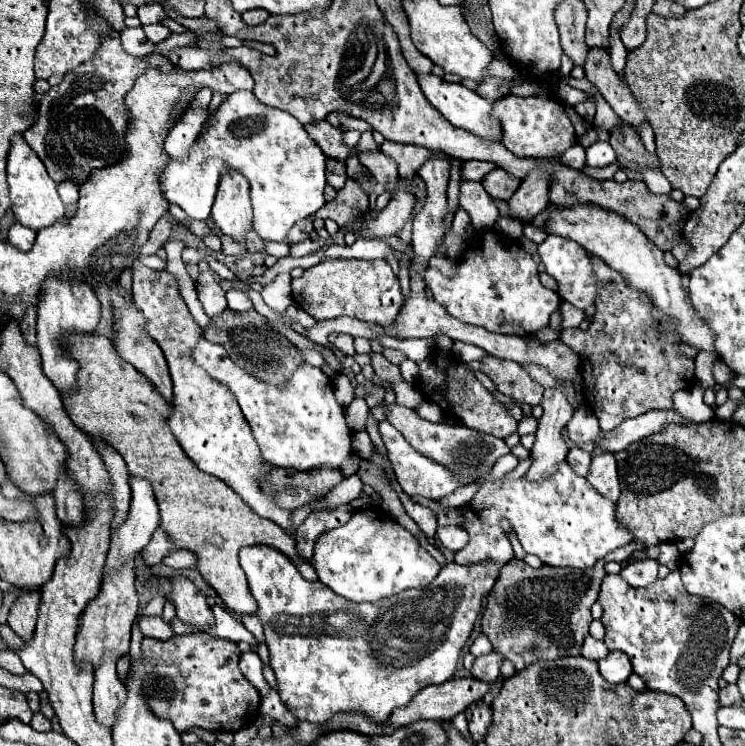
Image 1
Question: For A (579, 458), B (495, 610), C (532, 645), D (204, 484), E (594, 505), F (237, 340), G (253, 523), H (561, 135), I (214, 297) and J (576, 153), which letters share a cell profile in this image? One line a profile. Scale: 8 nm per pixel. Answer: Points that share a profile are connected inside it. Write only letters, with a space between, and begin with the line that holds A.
A
B C
D G
E
F
H
I
J

